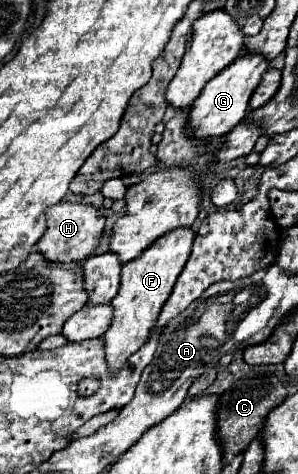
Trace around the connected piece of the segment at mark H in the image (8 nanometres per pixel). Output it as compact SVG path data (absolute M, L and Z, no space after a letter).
M58 203L56 207L48 209L48 229L38 241L40 253L48 261L60 261L60 263L82 263L88 259L88 255L100 245L102 233L104 233L106 217L100 209L94 205L84 203Z

